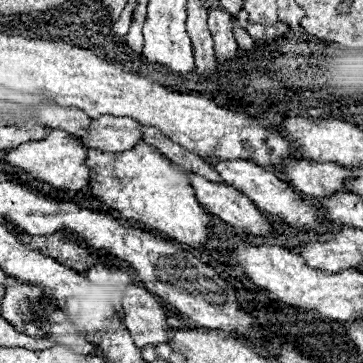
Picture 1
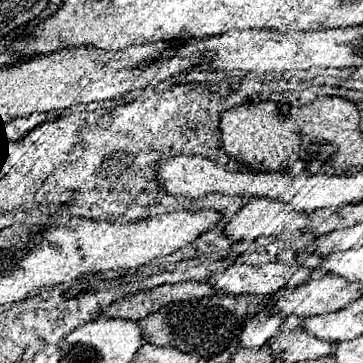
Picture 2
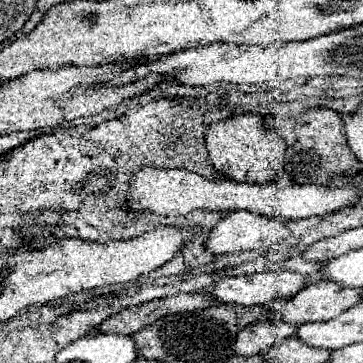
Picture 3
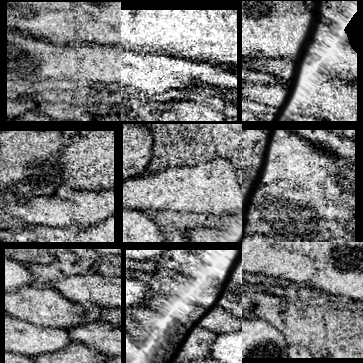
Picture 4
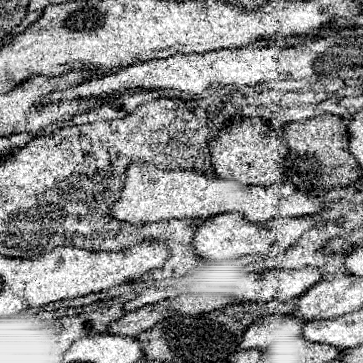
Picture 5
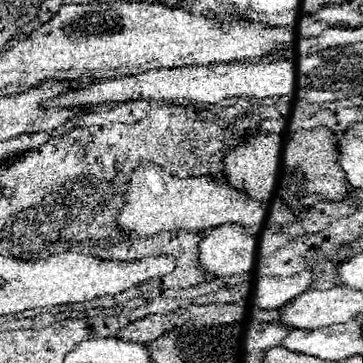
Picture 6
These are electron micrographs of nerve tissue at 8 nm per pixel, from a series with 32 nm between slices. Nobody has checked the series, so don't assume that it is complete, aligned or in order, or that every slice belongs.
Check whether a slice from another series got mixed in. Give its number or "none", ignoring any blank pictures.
1

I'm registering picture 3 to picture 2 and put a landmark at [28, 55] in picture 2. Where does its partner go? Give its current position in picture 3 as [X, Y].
[10, 73]

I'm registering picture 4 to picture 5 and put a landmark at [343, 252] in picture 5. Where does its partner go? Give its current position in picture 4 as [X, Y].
[21, 260]

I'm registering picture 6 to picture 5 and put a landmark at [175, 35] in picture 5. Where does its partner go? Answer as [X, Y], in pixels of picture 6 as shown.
[195, 43]

